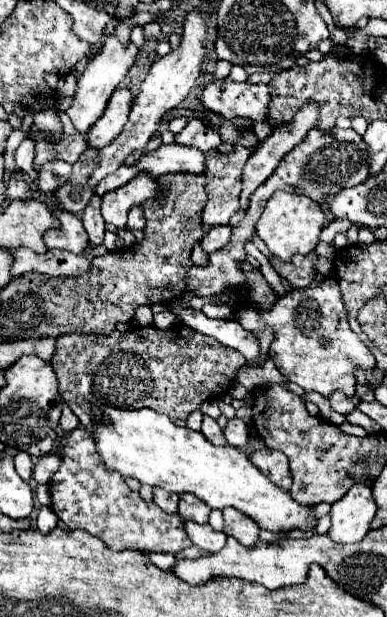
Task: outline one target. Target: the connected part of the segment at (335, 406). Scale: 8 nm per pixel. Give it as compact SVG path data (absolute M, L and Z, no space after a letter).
M337 391L337 393L333 393L331 397L329 397L329 401L331 401L331 409L333 411L337 411L337 413L351 413L359 403L361 403L361 399L357 397L357 395L353 395L353 397L345 397L345 395L341 395L341 391Z

